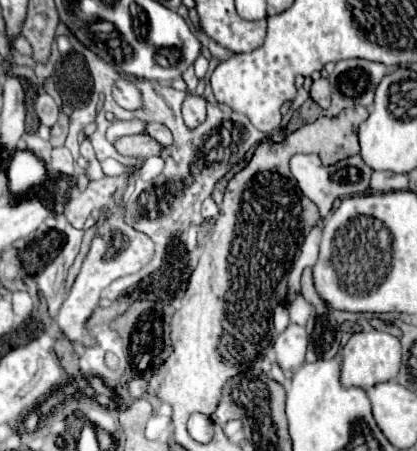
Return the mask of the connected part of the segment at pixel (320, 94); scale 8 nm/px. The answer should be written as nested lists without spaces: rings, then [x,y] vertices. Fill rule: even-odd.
[[[327,78],[315,80],[309,94],[311,94],[311,98],[313,98],[321,108],[329,108],[329,104],[331,104],[331,86],[329,86],[329,80],[327,80]]]

